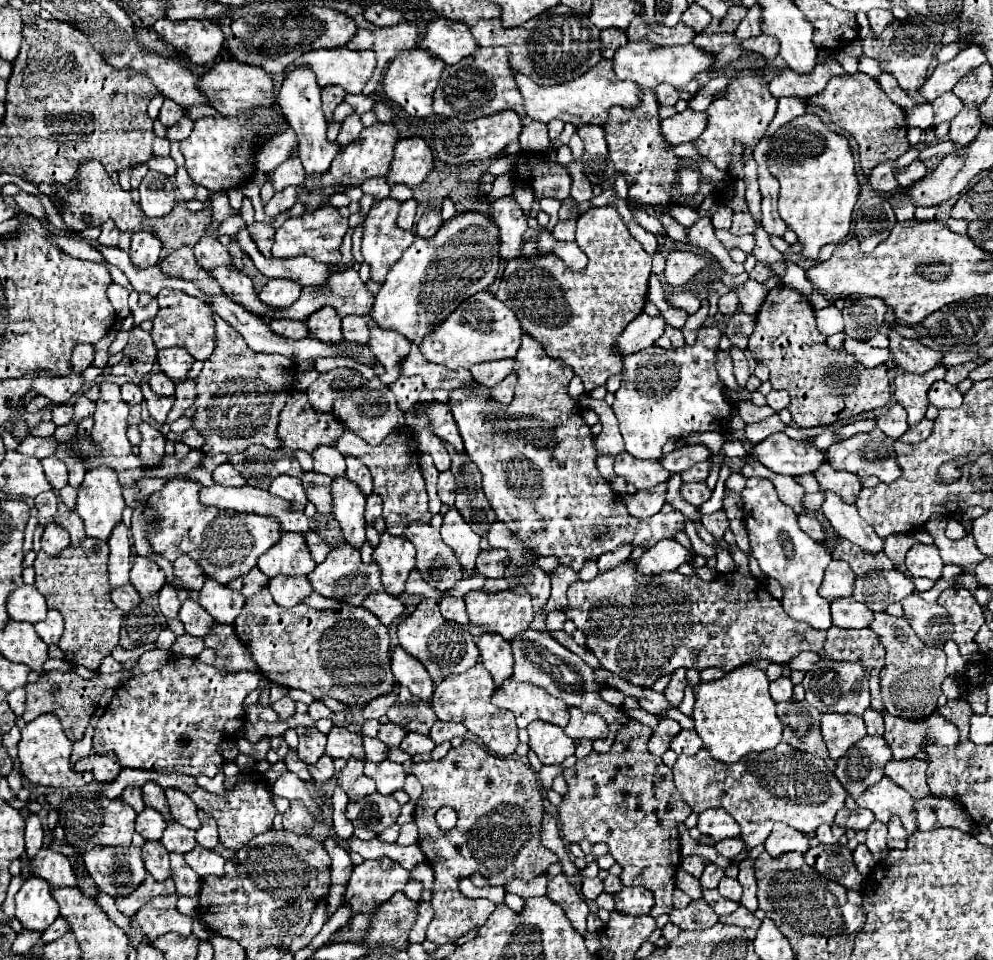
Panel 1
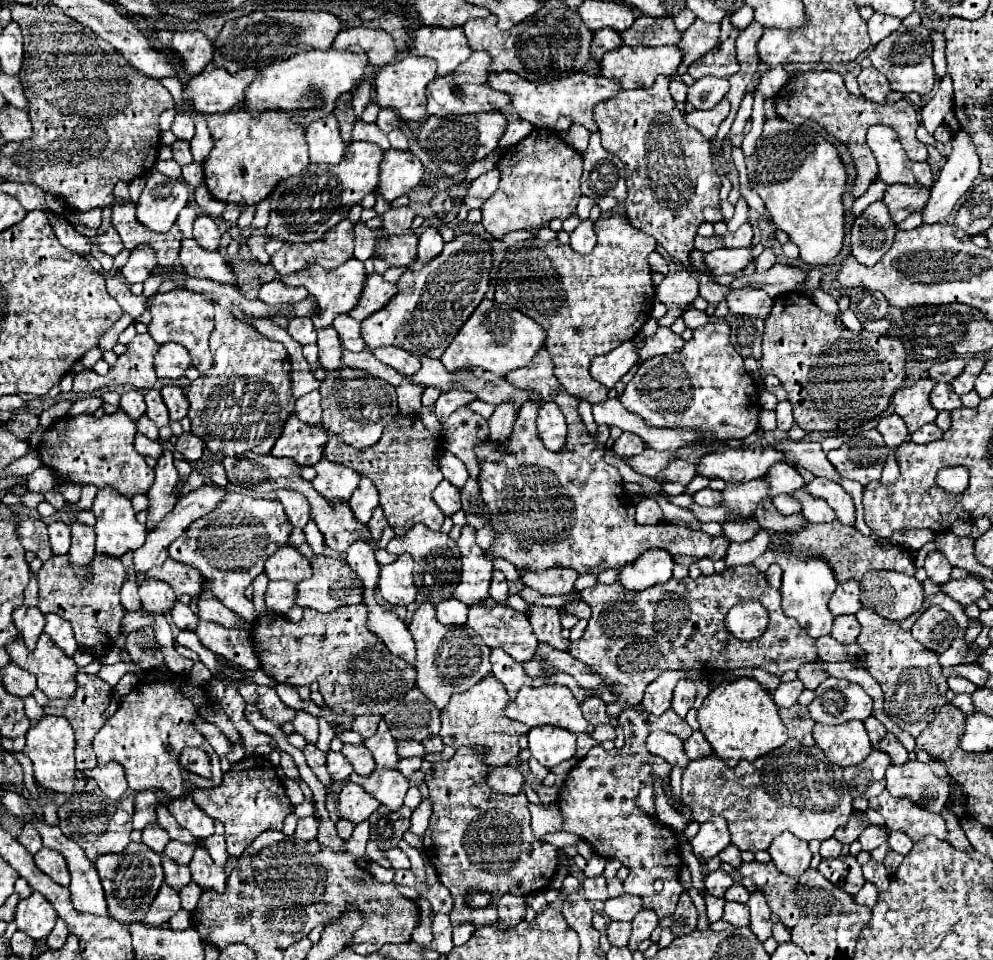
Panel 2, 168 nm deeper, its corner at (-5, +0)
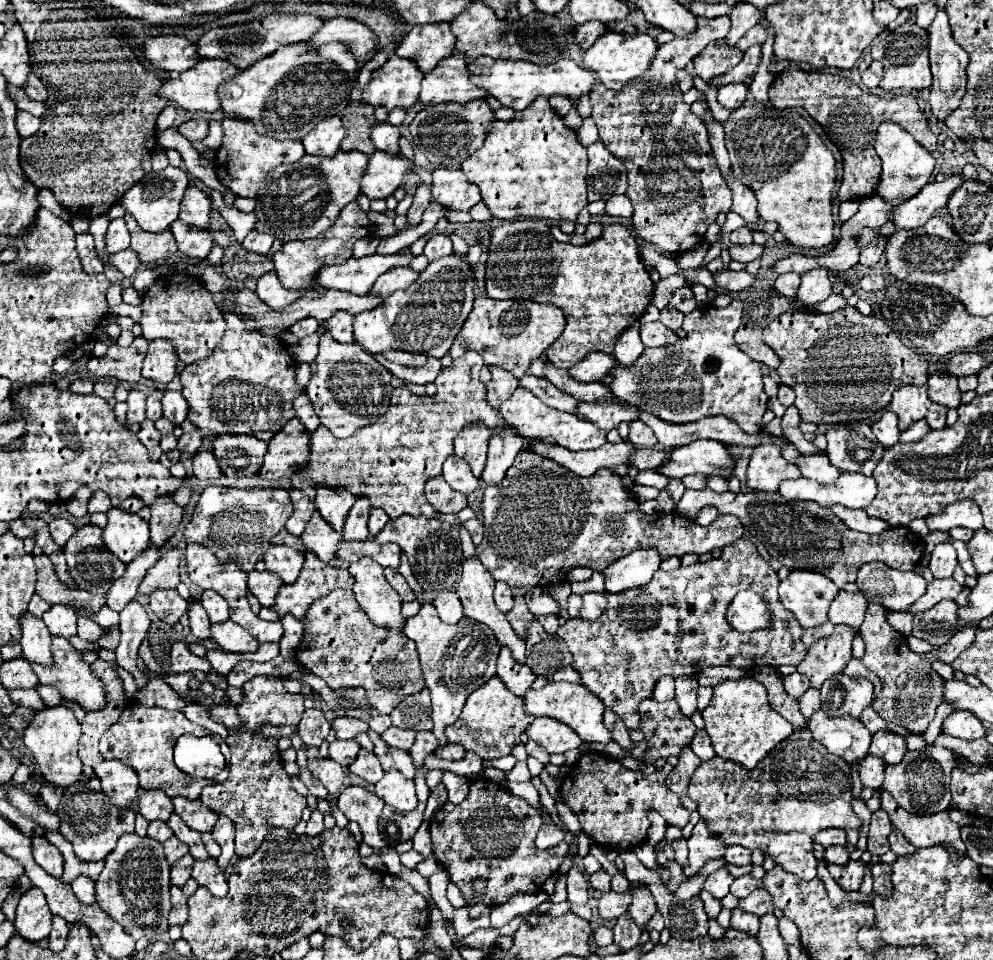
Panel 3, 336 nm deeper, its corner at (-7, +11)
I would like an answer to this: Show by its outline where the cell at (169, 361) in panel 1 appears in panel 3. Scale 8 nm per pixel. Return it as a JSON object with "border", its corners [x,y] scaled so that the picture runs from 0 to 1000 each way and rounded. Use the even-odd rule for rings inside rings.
{"border":[[[155,354],[151,356],[145,381],[143,381],[143,394],[169,400],[177,392],[177,379],[179,371],[173,363],[171,354]]]}

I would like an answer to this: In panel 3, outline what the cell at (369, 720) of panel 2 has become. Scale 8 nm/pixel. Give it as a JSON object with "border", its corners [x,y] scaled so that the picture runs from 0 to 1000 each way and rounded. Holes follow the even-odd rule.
{"border":[[[336,748],[334,760],[338,763],[340,771],[352,771],[359,769],[363,763],[371,763],[371,754],[361,748]]]}

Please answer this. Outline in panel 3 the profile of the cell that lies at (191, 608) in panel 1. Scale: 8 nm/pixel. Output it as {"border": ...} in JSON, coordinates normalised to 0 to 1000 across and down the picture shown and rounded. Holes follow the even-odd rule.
{"border":[[[228,646],[224,650],[213,650],[213,663],[216,669],[228,677],[228,679],[258,679],[260,677],[260,667],[256,667],[256,663],[252,663],[252,658],[248,658],[246,654],[240,654],[240,650],[236,650],[234,646]]]}

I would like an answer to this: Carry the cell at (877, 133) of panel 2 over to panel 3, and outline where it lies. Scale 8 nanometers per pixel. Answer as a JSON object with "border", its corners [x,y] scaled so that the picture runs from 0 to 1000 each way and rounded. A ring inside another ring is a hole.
{"border":[[[900,127],[886,129],[880,154],[882,154],[884,163],[888,165],[888,185],[886,185],[886,194],[882,198],[882,202],[888,204],[888,208],[896,208],[896,213],[904,215],[910,208],[916,208],[918,204],[922,204],[937,190],[937,183],[941,179],[939,160],[931,152],[926,152],[918,144],[918,140],[908,135],[904,129],[900,129]]]}

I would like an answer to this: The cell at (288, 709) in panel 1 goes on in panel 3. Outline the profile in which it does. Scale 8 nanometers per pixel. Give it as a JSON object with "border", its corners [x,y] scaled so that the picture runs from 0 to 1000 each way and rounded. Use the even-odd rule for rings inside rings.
{"border":[[[308,740],[304,746],[304,752],[300,754],[300,765],[308,777],[322,777],[332,763],[332,754],[326,748],[324,740]]]}

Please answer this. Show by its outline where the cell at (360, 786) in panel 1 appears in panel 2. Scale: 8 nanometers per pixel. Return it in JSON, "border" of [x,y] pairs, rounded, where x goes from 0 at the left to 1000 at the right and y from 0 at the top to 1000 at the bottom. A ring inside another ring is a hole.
{"border":[[[346,816],[340,828],[340,847],[344,853],[350,853],[354,857],[371,853],[381,839],[383,836],[379,836],[375,828],[369,828],[367,820],[363,820],[361,816]]]}

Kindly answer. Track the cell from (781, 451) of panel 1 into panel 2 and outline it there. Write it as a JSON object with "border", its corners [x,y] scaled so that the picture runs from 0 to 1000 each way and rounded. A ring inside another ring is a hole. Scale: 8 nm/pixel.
{"border":[[[765,464],[759,468],[731,468],[709,474],[703,482],[703,495],[745,503],[771,495],[781,482],[790,482],[790,474],[785,474],[785,470],[777,464]]]}

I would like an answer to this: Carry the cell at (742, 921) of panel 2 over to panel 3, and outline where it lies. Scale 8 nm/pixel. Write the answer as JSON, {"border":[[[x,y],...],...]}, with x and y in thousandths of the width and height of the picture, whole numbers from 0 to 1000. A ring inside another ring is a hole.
{"border":[[[741,946],[741,948],[737,948],[735,967],[751,971],[755,975],[761,975],[763,973],[763,956],[759,952],[755,952],[755,950],[749,950],[749,948]]]}

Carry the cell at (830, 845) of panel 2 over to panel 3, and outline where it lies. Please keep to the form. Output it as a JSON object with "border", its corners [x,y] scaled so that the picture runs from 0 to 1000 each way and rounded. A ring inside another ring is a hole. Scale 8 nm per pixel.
{"border":[[[836,881],[832,885],[832,896],[836,900],[854,900],[856,898],[856,892],[854,892],[852,881]]]}

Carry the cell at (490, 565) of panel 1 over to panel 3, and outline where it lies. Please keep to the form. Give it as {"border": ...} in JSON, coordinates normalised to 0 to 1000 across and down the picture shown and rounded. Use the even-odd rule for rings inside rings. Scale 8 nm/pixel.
{"border":[[[502,606],[499,608],[499,615],[497,615],[497,625],[499,625],[499,631],[504,638],[514,638],[516,635],[516,617],[514,613],[508,608],[508,606]]]}

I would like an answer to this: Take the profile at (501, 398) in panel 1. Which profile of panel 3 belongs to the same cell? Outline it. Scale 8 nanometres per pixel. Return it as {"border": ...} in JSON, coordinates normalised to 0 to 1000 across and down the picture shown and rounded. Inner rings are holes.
{"border":[[[514,446],[497,450],[497,454],[493,456],[489,488],[485,492],[485,500],[489,506],[499,506],[508,500],[510,490],[516,485],[520,473],[526,469],[526,463],[528,458],[520,454]]]}

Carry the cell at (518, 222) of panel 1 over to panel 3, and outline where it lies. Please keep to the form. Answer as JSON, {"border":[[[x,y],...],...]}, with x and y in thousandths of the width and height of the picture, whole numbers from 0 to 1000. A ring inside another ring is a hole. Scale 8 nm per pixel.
{"border":[[[538,104],[534,113],[520,117],[514,127],[497,127],[485,154],[473,160],[465,169],[465,179],[473,192],[479,192],[485,200],[487,213],[493,217],[497,227],[518,229],[518,227],[536,227],[536,229],[572,229],[578,231],[582,221],[592,213],[590,210],[590,154],[582,148],[580,138],[572,133],[566,123],[554,113],[552,104]]]}

